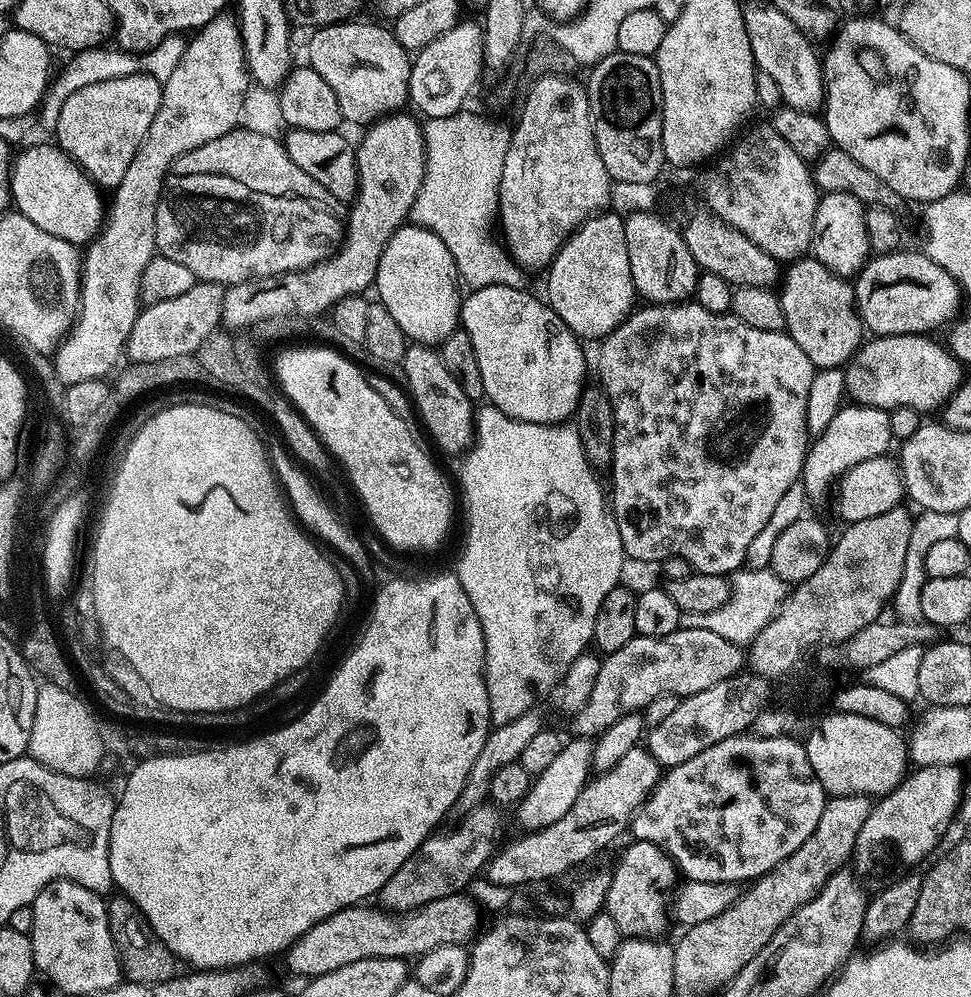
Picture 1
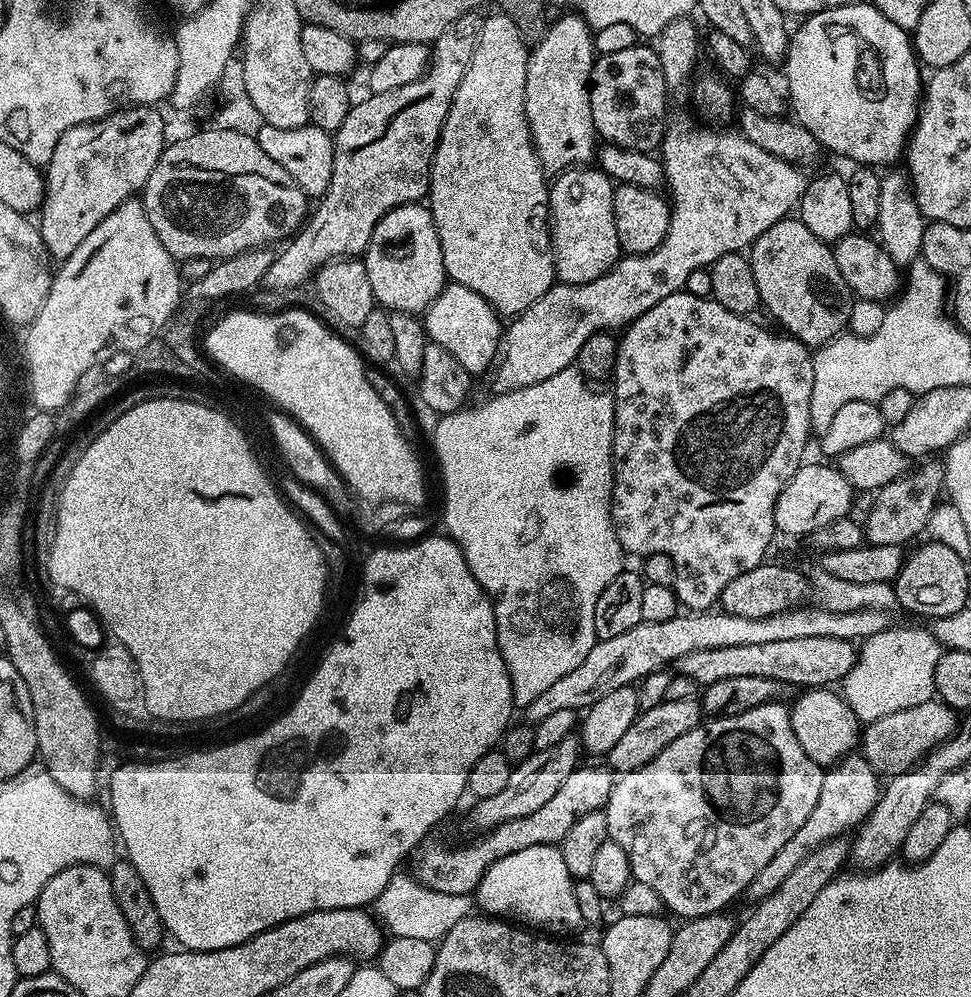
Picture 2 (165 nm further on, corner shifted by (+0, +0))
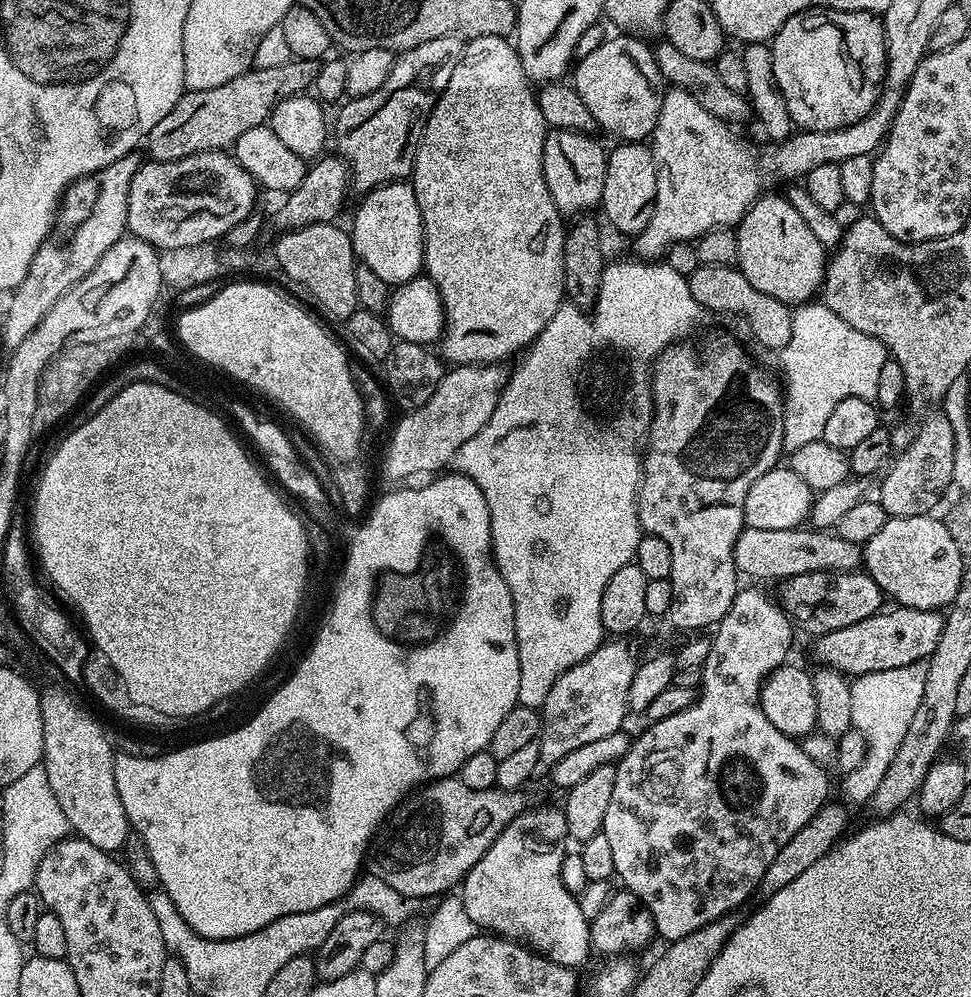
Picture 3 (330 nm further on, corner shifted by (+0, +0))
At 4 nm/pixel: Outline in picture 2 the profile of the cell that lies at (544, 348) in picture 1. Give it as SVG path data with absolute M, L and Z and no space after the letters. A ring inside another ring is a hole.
M445 283L434 302L424 309L422 319L429 341L450 350L450 354L454 354L454 358L458 358L458 362L462 362L470 374L487 373L493 367L502 340L501 317L491 304L474 294L474 290L461 284Z

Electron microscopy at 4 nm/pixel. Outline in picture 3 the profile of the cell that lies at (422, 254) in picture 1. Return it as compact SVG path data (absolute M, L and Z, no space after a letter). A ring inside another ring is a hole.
M411 183L382 184L363 193L361 200L364 201L357 206L356 217L350 227L352 249L356 251L359 263L370 266L370 270L374 270L374 274L378 274L378 278L389 286L405 284L421 275L424 266L424 227Z

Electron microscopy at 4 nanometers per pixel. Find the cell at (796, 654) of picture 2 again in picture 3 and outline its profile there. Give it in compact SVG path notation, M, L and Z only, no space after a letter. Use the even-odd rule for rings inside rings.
M892 606L892 609L875 612L854 626L842 626L842 630L830 630L830 634L815 637L816 664L833 668L843 676L855 678L874 674L878 670L898 670L898 666L910 666L927 661L942 638L944 616L939 611L914 610Z

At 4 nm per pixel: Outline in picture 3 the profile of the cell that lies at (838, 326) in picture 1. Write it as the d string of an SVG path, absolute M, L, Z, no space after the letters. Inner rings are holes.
M765 194L753 202L735 225L735 266L756 290L789 306L807 304L824 283L826 250L788 199L783 195L771 195Z

